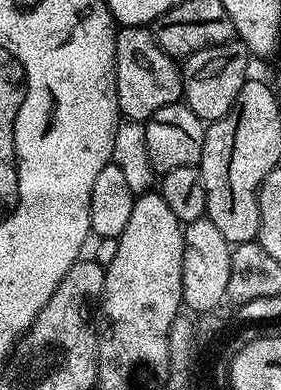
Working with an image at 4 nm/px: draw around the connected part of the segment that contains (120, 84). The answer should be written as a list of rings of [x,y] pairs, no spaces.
[[[122,27],[115,42],[115,82],[117,106],[126,120],[150,120],[155,110],[171,106],[182,99],[181,68],[174,57],[168,56],[159,46],[148,27]]]

